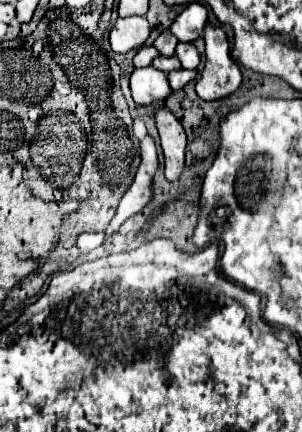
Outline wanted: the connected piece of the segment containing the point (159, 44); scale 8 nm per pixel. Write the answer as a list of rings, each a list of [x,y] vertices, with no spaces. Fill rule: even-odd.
[[[165,29],[157,39],[155,39],[155,47],[157,47],[157,51],[161,53],[161,55],[165,55],[165,57],[169,57],[169,55],[173,55],[175,53],[175,47],[177,47],[177,37],[169,31],[169,29]]]

